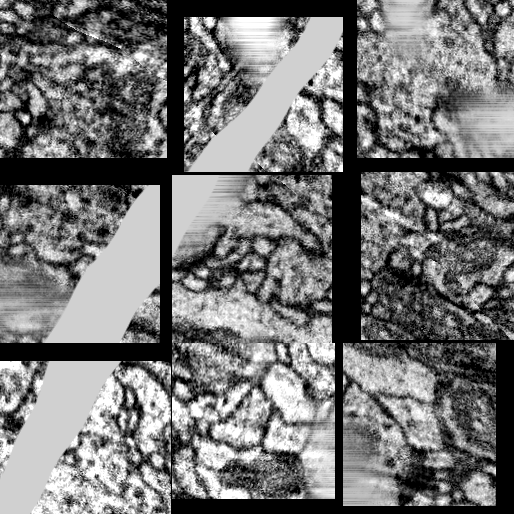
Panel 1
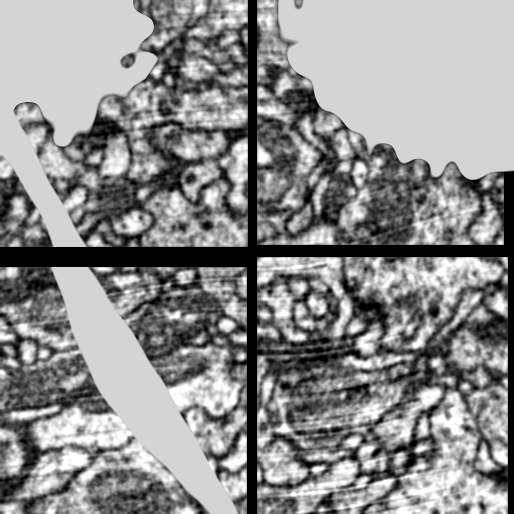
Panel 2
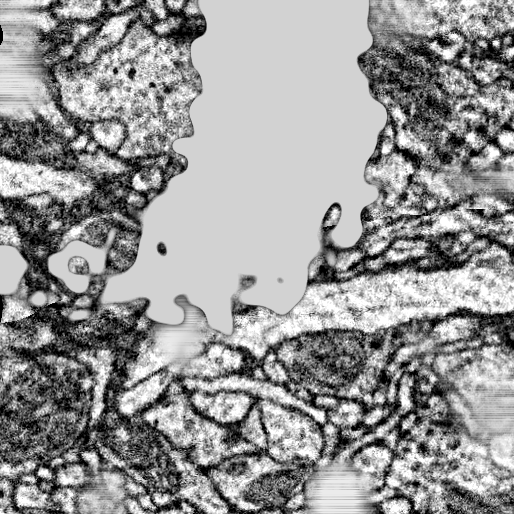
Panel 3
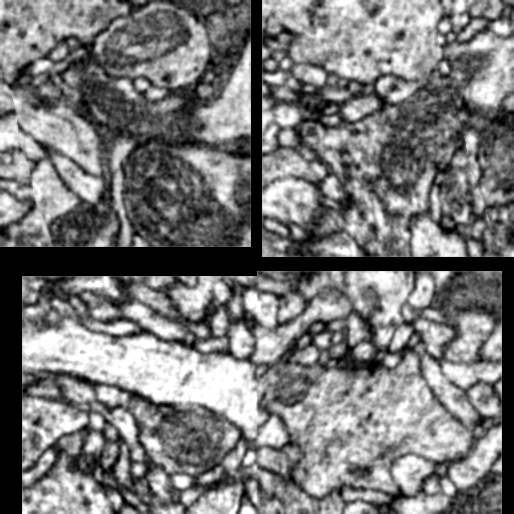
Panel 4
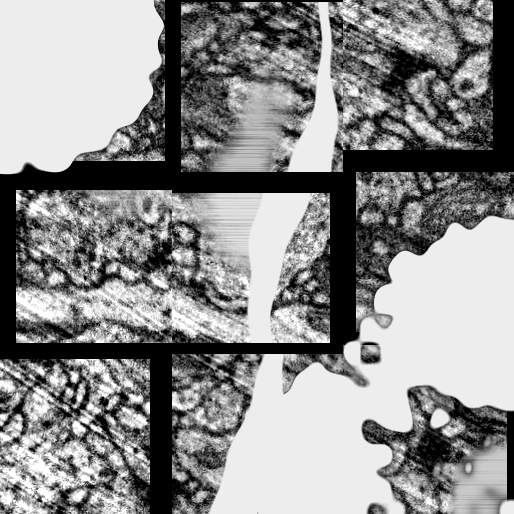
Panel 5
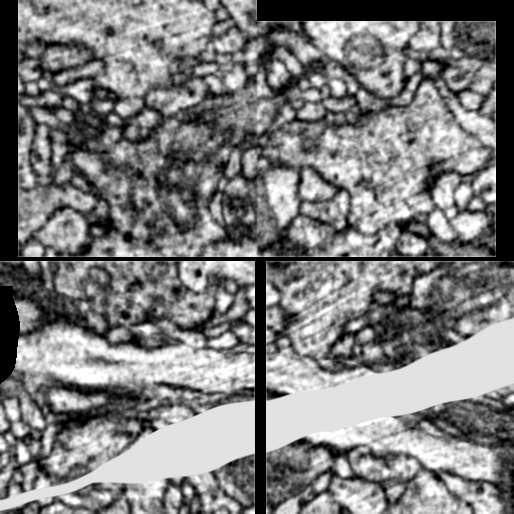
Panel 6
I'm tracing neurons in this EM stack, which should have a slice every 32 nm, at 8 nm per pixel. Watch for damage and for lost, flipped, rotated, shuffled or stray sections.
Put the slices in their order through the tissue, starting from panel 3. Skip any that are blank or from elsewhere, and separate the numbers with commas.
3, 4, 6, 5, 1, 2

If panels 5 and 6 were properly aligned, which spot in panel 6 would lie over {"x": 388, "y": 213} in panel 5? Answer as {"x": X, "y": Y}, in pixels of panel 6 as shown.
{"x": 399, "y": 287}

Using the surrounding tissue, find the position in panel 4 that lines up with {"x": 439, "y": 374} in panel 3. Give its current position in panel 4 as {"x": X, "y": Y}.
{"x": 78, "y": 431}

